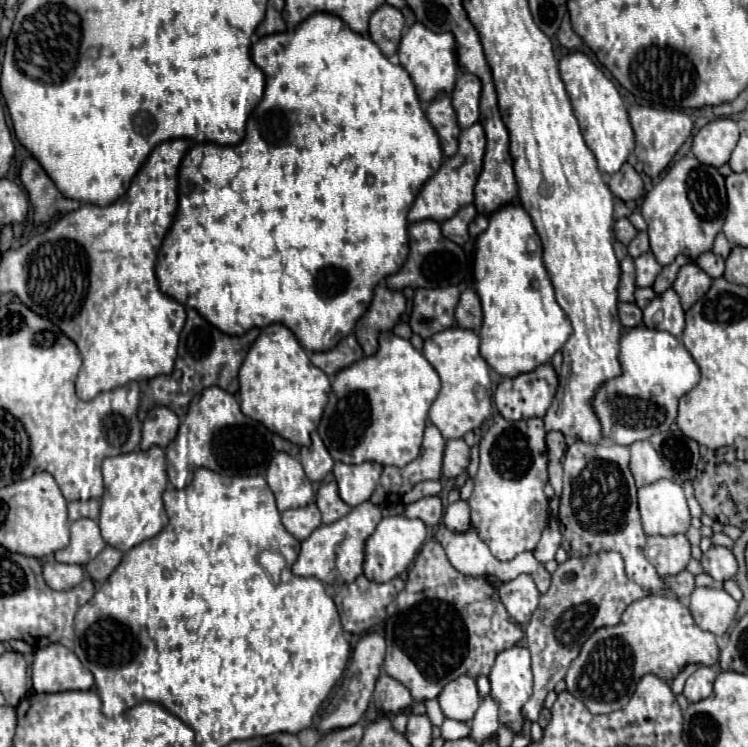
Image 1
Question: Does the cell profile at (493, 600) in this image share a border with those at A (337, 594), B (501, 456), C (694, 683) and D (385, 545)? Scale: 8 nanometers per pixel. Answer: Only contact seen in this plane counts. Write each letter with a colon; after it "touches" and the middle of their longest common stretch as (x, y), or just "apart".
A: touches (392, 601)
B: apart
C: apart
D: touches (415, 556)

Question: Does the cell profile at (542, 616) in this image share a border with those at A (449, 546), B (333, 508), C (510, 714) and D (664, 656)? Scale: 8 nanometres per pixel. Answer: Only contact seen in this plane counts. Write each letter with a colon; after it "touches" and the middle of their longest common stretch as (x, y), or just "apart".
A: touches (549, 585)
B: apart
C: touches (533, 684)
D: touches (604, 627)

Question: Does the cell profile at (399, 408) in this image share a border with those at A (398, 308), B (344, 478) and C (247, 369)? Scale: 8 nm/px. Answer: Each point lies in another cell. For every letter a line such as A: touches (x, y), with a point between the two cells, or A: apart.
A: touches (377, 342)
B: touches (359, 463)
C: touches (322, 412)

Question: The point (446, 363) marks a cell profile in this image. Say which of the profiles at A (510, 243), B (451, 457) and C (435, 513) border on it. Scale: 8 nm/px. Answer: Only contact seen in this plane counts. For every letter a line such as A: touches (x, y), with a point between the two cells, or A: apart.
A: touches (480, 351)
B: touches (454, 438)
C: apart

